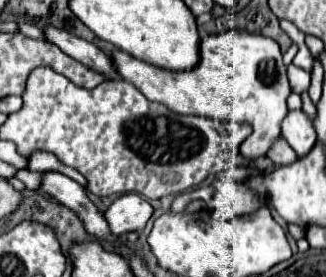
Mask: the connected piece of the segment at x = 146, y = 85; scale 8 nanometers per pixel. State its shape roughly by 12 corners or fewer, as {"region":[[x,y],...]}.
{"region":[[258,33],[204,37],[192,71],[124,51],[116,71],[150,101],[208,117],[264,157],[292,93],[282,51]]}

